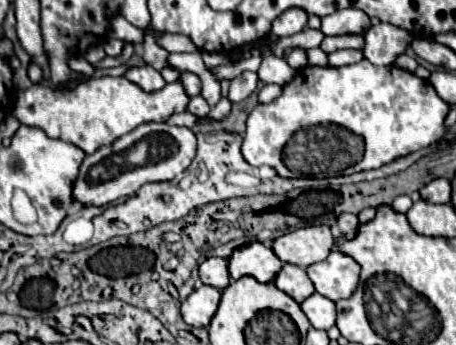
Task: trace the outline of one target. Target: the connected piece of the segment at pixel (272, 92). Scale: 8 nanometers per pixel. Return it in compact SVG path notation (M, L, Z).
M265 84L265 86L259 90L259 102L261 102L261 104L269 104L269 102L273 102L279 94L281 94L281 86L279 86L279 84Z

